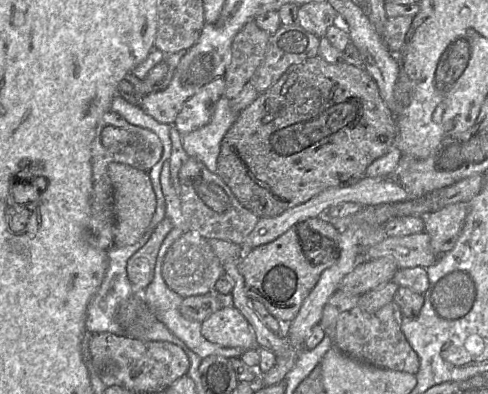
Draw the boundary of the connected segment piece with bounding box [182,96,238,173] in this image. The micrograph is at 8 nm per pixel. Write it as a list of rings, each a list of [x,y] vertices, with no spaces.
[[[220,97],[210,121],[197,130],[183,134],[182,144],[189,157],[201,161],[216,173],[221,142],[237,115],[230,105],[230,99]]]

